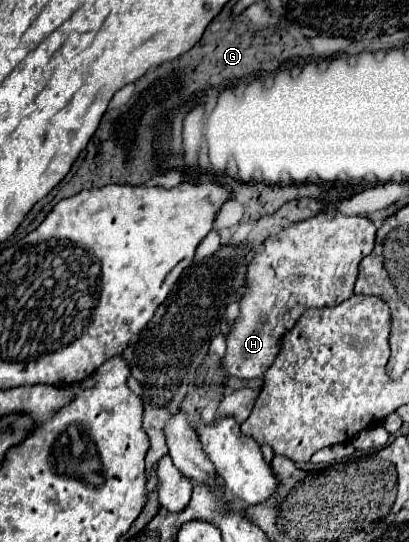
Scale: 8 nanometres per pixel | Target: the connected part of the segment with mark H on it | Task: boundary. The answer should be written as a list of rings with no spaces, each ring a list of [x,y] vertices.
[[[318,213],[306,221],[294,223],[292,227],[280,231],[274,239],[266,239],[264,249],[248,265],[246,287],[242,289],[240,297],[240,315],[226,333],[228,349],[222,357],[222,369],[226,371],[226,375],[238,379],[262,377],[262,373],[276,359],[284,333],[296,325],[304,311],[334,307],[350,299],[354,295],[358,263],[370,253],[370,249],[374,247],[374,239],[376,229],[370,219],[362,215],[348,217],[342,213]]]

